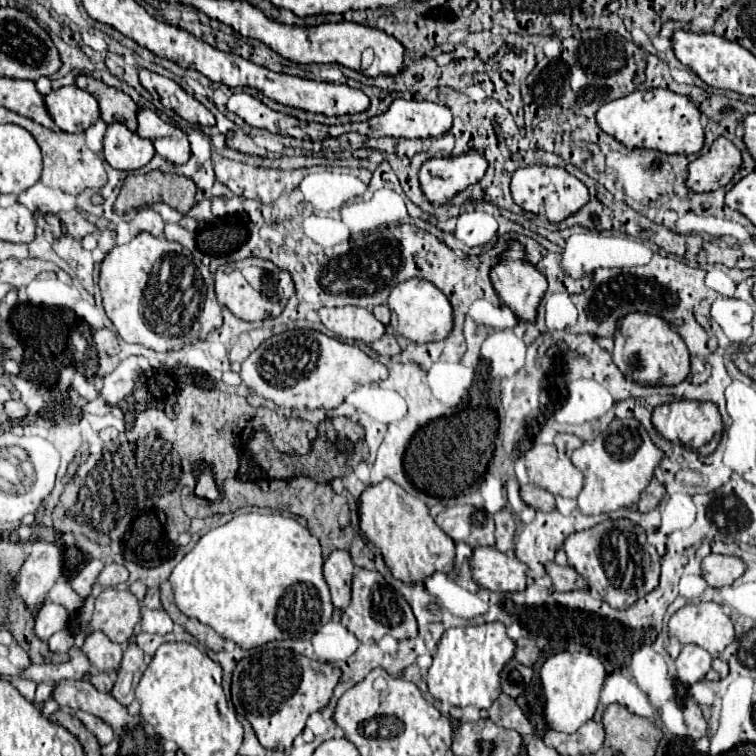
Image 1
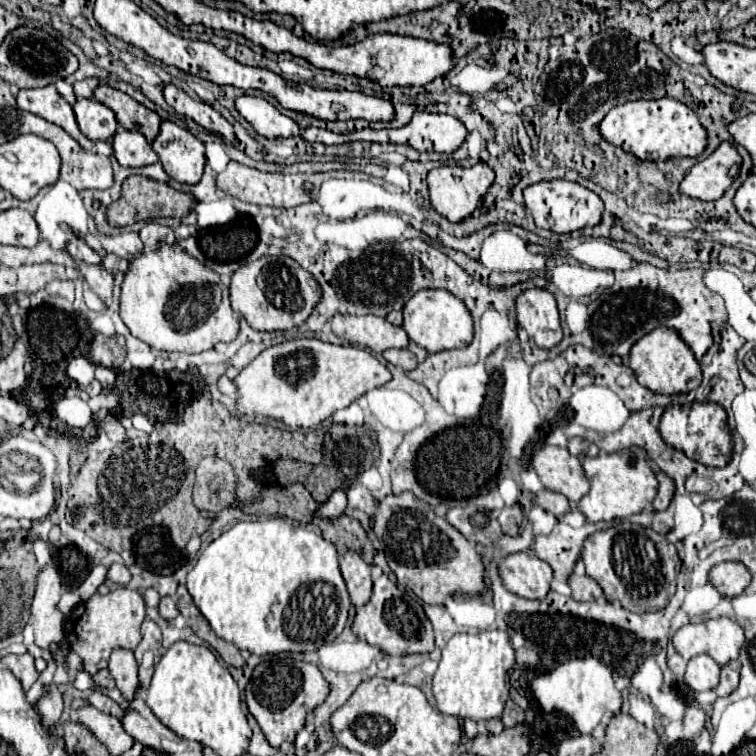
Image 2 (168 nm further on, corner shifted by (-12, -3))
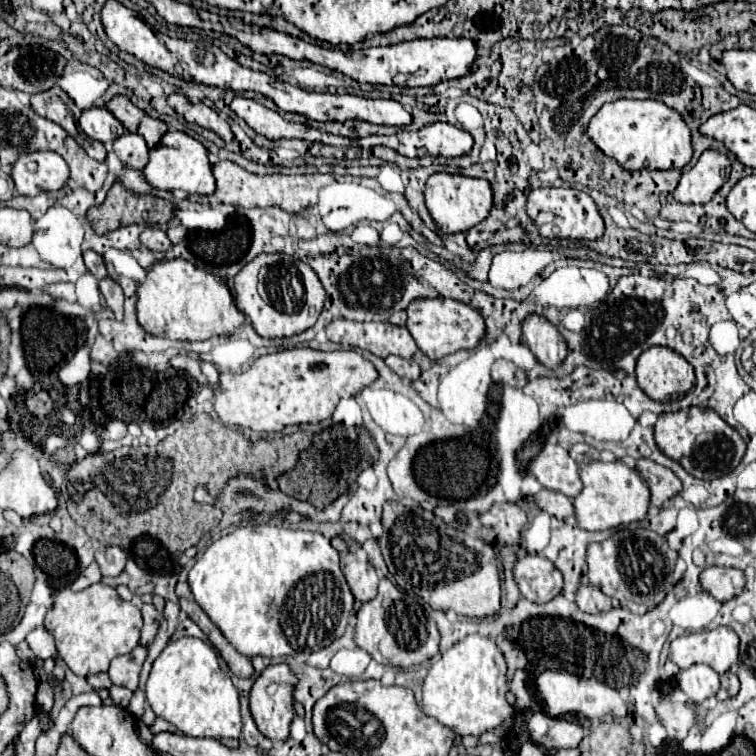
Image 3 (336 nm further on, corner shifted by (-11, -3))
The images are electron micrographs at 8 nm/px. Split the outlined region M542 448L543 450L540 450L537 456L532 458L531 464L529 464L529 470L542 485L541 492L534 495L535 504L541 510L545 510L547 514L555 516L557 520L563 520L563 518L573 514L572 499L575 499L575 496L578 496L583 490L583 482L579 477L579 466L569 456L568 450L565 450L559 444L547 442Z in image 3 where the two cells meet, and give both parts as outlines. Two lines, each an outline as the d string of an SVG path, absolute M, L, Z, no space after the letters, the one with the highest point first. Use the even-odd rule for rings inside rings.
M547 442L542 448L543 450L532 458L529 470L539 480L542 490L553 490L575 499L583 490L577 462L569 456L568 450L559 444Z
M541 490L541 492L534 495L535 504L541 509L545 510L547 514L555 516L557 520L563 520L567 516L573 514L573 501L560 492L553 490Z

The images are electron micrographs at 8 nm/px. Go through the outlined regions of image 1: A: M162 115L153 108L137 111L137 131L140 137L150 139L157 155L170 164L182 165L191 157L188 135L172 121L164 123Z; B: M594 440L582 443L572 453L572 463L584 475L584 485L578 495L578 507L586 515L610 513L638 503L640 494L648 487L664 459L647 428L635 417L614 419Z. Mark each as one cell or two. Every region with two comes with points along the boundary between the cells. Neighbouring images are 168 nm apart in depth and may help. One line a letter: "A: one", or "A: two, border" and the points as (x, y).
A: one
B: one

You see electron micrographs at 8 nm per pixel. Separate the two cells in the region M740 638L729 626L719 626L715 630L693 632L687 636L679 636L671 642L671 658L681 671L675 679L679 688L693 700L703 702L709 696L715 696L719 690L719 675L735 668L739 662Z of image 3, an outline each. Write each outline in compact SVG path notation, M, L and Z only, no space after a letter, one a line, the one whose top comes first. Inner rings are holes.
M729 626L693 632L671 642L671 658L681 669L694 664L711 666L719 675L739 662L740 638Z
M694 664L689 668L681 669L676 674L676 678L679 682L679 688L693 702L703 702L709 696L715 696L719 690L719 674L709 665Z

